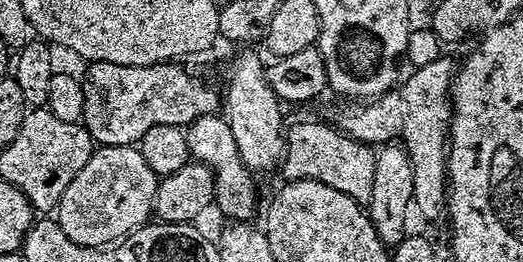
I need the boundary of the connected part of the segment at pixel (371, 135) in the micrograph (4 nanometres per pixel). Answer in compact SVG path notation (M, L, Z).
M441 57L430 61L430 65L422 65L411 72L413 75L391 90L377 95L376 98L367 101L348 101L334 120L335 126L359 143L369 145L383 145L393 141L399 141L408 150L408 156L414 169L414 193L412 201L415 210L420 210L428 219L436 219L445 214L446 196L448 194L448 165L446 152L448 149L448 129L452 122L452 100L450 88L454 74L454 63L447 57Z

